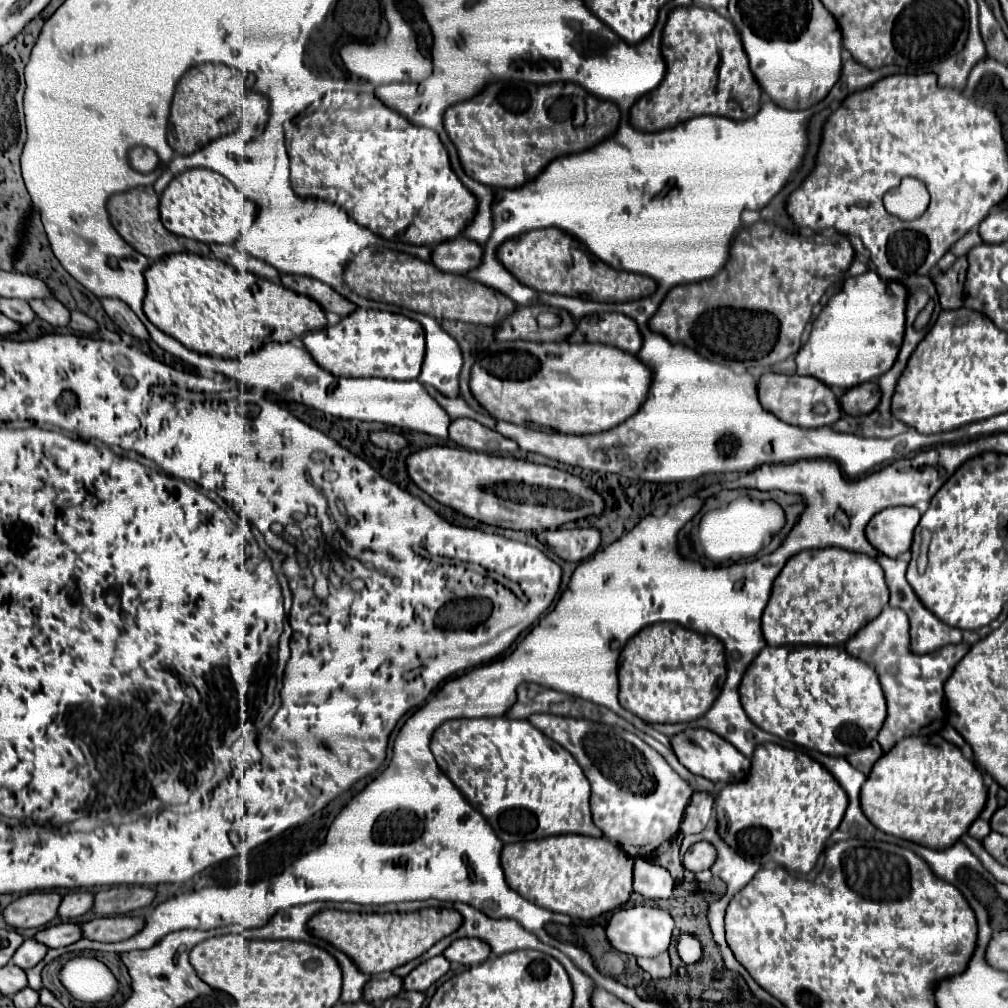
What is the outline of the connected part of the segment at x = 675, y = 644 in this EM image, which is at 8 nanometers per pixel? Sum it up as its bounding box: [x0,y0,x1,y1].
[619,622,725,724]

